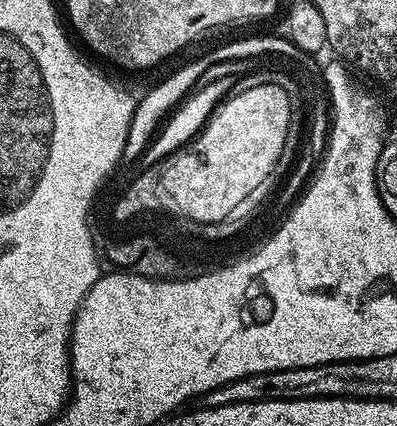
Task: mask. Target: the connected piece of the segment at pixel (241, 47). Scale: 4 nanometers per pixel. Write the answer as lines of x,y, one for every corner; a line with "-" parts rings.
266,37
264,39
244,39
242,41
234,41
226,45
222,45
206,55
194,60
192,63
170,73
170,77
160,82
156,87
152,88
143,98
135,104
132,123
129,125
128,139
125,141
124,151
122,152
122,161
127,164
132,161
137,162
142,153
149,146
153,135
157,132
159,125
165,120
165,117
193,90
192,86
203,78
205,73
213,70
218,62
232,61
233,59
256,58
258,50
274,51
278,47
278,41
274,37

